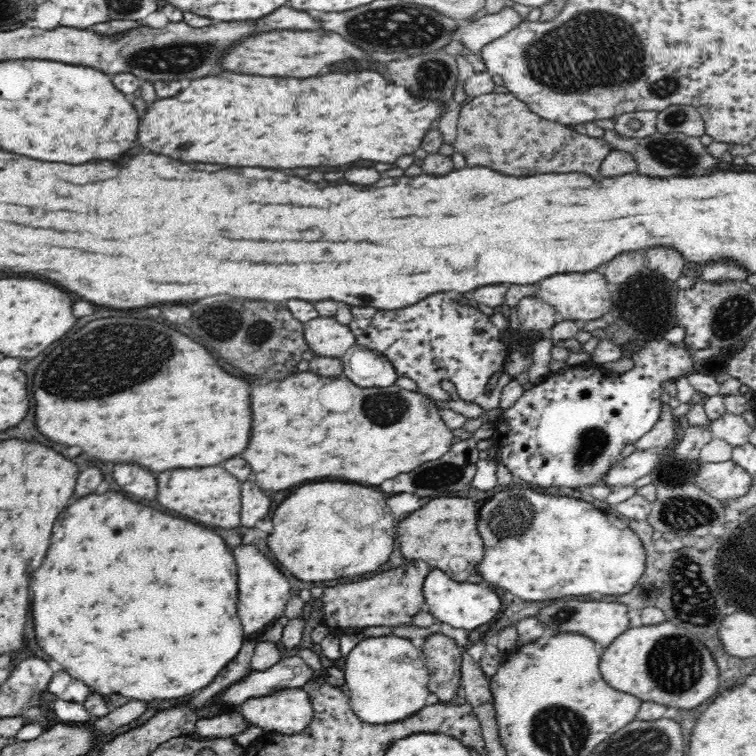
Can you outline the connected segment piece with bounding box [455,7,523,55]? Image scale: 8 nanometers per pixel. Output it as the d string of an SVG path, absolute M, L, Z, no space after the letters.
M506 7L496 14L487 13L477 20L461 23L455 31L456 38L466 48L469 48L472 54L478 55L486 43L504 36L522 21L522 17L516 10L512 7Z

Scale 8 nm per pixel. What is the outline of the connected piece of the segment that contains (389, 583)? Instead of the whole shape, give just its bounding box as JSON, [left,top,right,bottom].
[322,566,425,629]

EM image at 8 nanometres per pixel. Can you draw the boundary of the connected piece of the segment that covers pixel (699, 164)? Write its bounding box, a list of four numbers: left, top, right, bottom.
[604,130,720,178]

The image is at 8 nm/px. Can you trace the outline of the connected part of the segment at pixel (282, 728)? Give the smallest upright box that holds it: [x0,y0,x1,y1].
[237,688,313,734]

